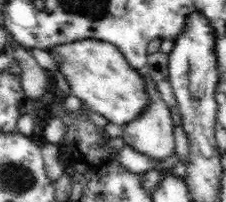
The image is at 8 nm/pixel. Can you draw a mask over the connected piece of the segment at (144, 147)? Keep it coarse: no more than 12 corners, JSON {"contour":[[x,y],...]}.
{"contour":[[152,76],[149,107],[124,125],[122,139],[142,154],[174,151],[172,114]]}

